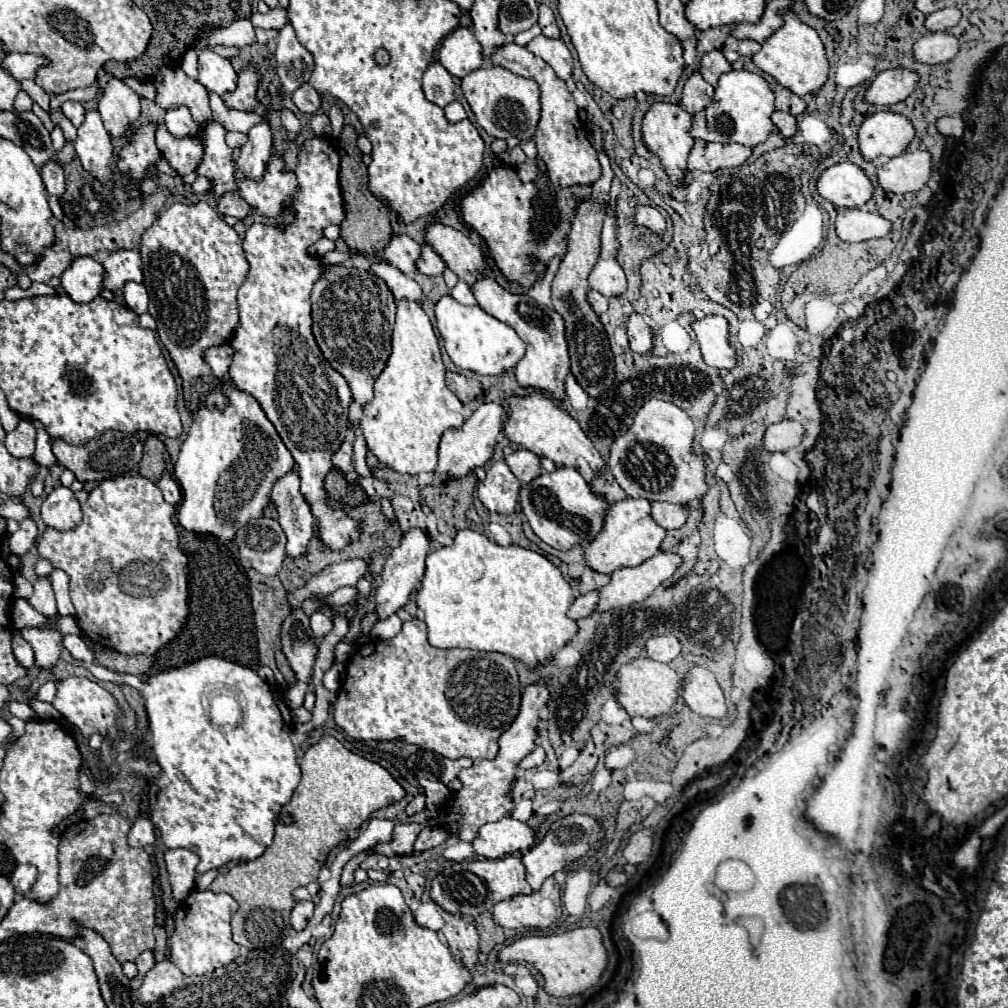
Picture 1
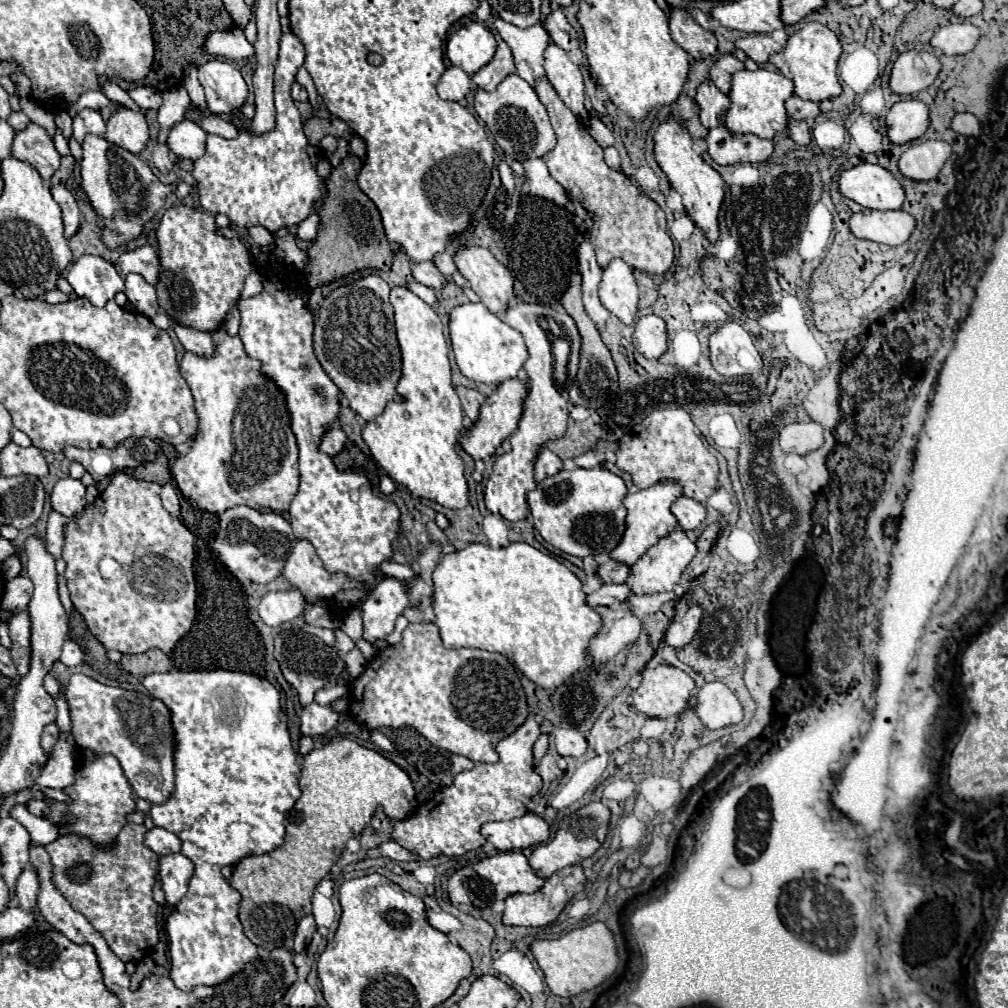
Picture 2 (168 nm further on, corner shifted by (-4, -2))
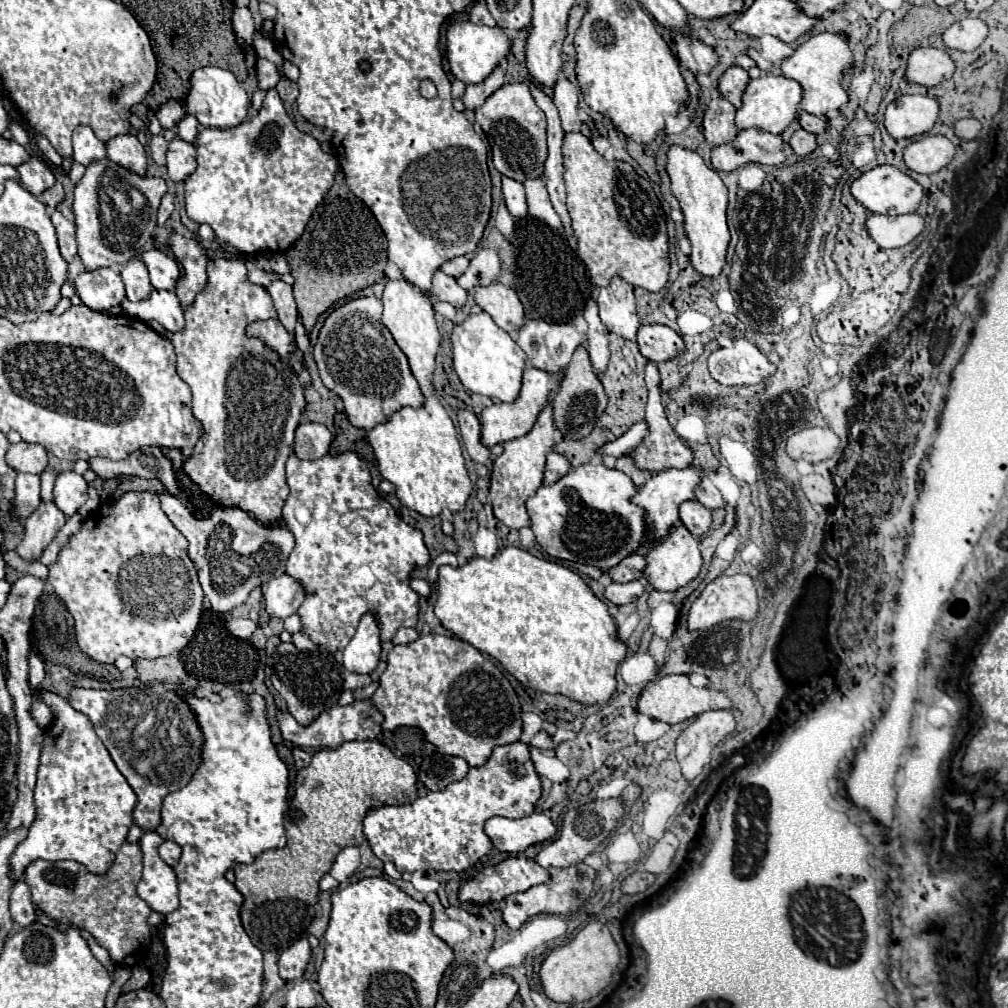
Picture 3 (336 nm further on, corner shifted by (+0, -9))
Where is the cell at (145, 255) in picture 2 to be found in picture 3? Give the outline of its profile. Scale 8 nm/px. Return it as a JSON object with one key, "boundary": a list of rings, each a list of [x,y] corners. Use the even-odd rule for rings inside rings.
{"boundary":[[[148,250],[142,254],[142,260],[150,272],[150,282],[158,290],[174,290],[176,282],[180,278],[180,266],[176,258],[160,252],[160,250]]]}

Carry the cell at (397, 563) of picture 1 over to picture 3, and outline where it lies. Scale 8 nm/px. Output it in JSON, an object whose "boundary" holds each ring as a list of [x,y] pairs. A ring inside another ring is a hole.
{"boundary":[[[366,614],[360,620],[354,638],[344,648],[344,656],[342,656],[344,668],[354,674],[370,674],[378,664],[380,650],[382,650],[380,644],[382,642],[380,642],[378,622],[374,614]]]}

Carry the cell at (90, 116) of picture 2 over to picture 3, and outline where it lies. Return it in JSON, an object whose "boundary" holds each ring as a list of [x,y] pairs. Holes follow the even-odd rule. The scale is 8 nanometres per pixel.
{"boundary":[[[78,126],[74,130],[74,160],[88,166],[106,158],[106,146],[100,142],[88,126]]]}

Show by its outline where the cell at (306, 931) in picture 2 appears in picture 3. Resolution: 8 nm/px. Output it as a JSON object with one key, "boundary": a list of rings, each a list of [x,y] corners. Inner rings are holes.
{"boundary":[[[302,938],[296,944],[292,944],[286,952],[280,954],[280,958],[278,958],[280,978],[284,982],[292,982],[296,978],[302,978],[308,960],[310,960],[310,944],[306,938]]]}

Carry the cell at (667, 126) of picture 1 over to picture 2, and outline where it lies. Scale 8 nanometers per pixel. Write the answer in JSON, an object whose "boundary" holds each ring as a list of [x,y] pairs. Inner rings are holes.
{"boundary":[[[670,115],[666,121],[662,121],[654,135],[654,157],[668,177],[670,185],[680,193],[686,213],[694,219],[698,227],[704,229],[706,237],[710,241],[718,239],[718,211],[720,203],[724,199],[724,181],[722,177],[708,165],[704,165],[704,159],[694,151],[694,141],[686,129],[686,125],[676,119],[676,115]]]}

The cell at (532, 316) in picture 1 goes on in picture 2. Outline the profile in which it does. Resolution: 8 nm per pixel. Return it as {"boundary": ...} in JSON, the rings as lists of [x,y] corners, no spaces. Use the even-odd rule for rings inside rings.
{"boundary":[[[512,301],[508,305],[508,311],[504,311],[504,323],[520,331],[526,339],[528,347],[528,361],[524,363],[524,373],[526,373],[526,383],[528,383],[528,395],[524,399],[524,413],[518,423],[518,429],[510,435],[512,451],[504,453],[496,459],[492,475],[486,481],[484,487],[484,503],[486,509],[492,513],[500,513],[506,521],[520,521],[528,517],[528,505],[526,505],[526,493],[536,487],[534,475],[532,475],[532,463],[542,447],[544,441],[562,437],[566,431],[566,421],[568,421],[568,385],[564,389],[558,389],[554,385],[552,377],[552,341],[548,329],[544,329],[542,321],[544,319],[554,319],[556,323],[562,325],[564,337],[570,341],[570,361],[568,361],[568,385],[576,377],[578,369],[578,351],[580,351],[580,335],[576,331],[576,325],[572,317],[562,309],[562,307],[546,307],[538,303],[524,303],[524,301]]]}

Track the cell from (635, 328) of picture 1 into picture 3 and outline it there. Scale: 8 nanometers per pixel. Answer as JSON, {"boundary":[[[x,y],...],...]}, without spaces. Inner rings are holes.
{"boundary":[[[644,324],[638,330],[638,346],[642,356],[654,362],[672,360],[684,352],[682,336],[662,324]]]}

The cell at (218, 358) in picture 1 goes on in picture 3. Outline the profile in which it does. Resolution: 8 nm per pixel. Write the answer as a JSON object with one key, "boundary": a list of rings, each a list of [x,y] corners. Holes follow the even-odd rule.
{"boundary":[[[152,288],[148,298],[140,302],[130,302],[126,298],[122,301],[122,308],[142,322],[156,320],[168,332],[178,332],[184,328],[184,312],[176,298],[174,290],[156,290]]]}

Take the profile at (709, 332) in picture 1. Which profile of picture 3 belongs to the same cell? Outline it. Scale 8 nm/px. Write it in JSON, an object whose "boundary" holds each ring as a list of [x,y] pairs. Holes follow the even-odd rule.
{"boundary":[[[736,338],[732,348],[710,354],[708,370],[712,378],[726,386],[758,384],[776,372],[776,366],[746,338]]]}

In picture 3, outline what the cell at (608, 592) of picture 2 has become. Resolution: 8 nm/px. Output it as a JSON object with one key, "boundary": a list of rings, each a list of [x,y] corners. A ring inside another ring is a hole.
{"boundary":[[[632,580],[632,582],[626,582],[626,584],[612,582],[610,586],[606,586],[606,598],[616,606],[636,602],[636,598],[642,596],[642,594],[644,594],[644,584],[640,580]]]}

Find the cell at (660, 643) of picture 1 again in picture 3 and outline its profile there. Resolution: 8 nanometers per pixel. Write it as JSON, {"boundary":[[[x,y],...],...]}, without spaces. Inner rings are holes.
{"boundary":[[[734,574],[734,576],[720,576],[714,578],[702,594],[694,600],[690,614],[688,614],[688,628],[690,630],[702,630],[710,628],[714,624],[720,624],[724,620],[754,620],[758,616],[758,596],[754,582],[748,574]]]}

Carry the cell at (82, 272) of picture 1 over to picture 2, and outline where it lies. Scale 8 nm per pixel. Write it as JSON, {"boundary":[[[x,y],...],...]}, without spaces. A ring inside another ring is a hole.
{"boundary":[[[84,255],[74,261],[66,271],[66,281],[78,297],[86,297],[96,307],[104,307],[106,301],[124,289],[124,279],[116,267],[94,255]]]}

